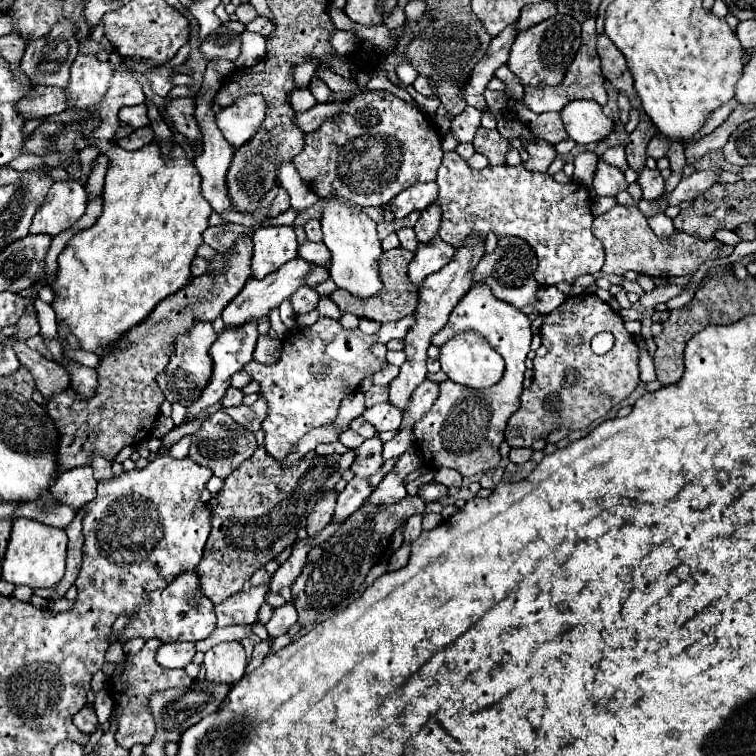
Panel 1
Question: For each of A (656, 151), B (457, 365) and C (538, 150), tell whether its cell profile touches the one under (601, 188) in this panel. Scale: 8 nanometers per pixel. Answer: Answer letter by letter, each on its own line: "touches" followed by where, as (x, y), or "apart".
A: apart
B: apart
C: apart

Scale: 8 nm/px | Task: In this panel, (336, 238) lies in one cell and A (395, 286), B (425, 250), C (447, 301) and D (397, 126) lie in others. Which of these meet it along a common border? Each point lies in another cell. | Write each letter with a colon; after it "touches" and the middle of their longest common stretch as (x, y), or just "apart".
A: touches (374, 294)
B: apart
C: apart
D: touches (343, 200)

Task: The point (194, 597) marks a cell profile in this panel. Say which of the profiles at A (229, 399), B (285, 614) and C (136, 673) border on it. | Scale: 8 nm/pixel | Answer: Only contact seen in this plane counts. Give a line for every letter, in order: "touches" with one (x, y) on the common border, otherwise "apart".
A: apart
B: apart
C: touches (156, 639)

